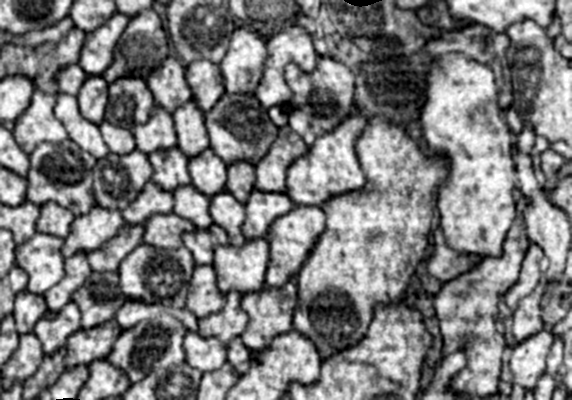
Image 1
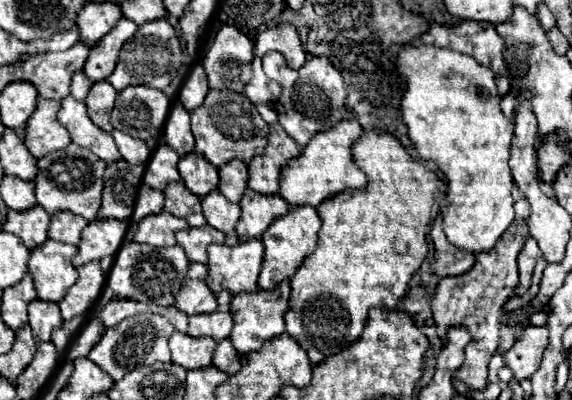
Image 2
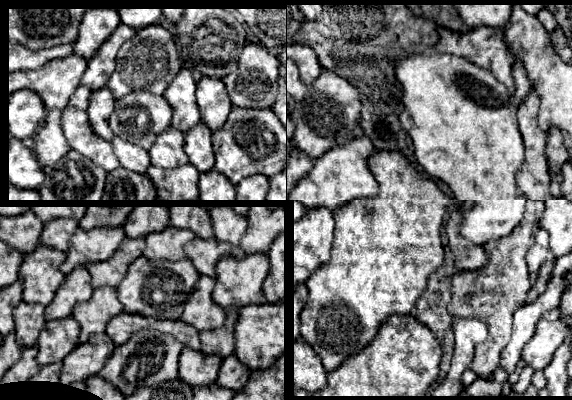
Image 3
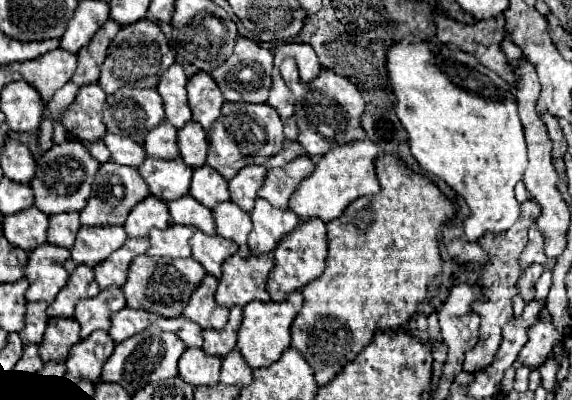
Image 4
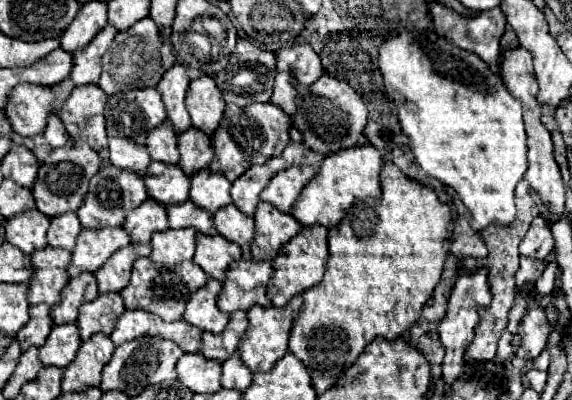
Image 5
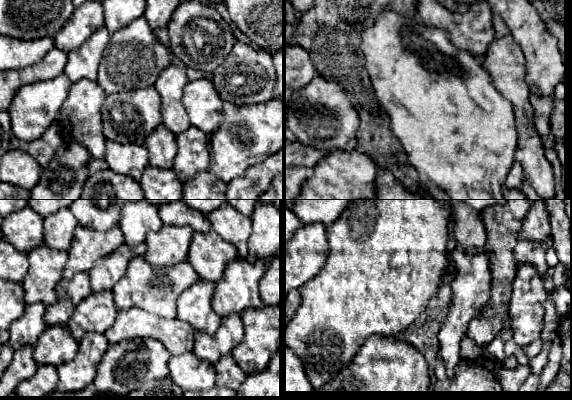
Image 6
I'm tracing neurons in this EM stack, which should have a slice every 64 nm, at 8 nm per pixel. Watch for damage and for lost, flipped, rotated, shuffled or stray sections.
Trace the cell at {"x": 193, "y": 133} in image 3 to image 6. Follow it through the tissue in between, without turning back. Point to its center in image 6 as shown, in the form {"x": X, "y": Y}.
{"x": 192, "y": 146}

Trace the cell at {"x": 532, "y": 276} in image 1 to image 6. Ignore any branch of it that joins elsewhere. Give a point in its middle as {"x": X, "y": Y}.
{"x": 537, "y": 227}

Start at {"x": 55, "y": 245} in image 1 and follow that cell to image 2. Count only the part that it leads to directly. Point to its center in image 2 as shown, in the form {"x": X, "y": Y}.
{"x": 52, "y": 269}

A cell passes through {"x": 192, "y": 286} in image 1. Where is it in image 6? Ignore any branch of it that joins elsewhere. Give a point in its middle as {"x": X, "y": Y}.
{"x": 194, "y": 306}

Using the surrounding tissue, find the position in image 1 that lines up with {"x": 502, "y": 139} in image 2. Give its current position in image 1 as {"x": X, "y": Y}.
{"x": 506, "y": 141}

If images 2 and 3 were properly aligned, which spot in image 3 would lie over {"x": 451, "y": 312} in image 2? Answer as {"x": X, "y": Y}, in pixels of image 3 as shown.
{"x": 462, "y": 309}

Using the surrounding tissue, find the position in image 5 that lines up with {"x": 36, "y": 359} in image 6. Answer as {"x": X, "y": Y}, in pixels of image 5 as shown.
{"x": 43, "y": 363}

